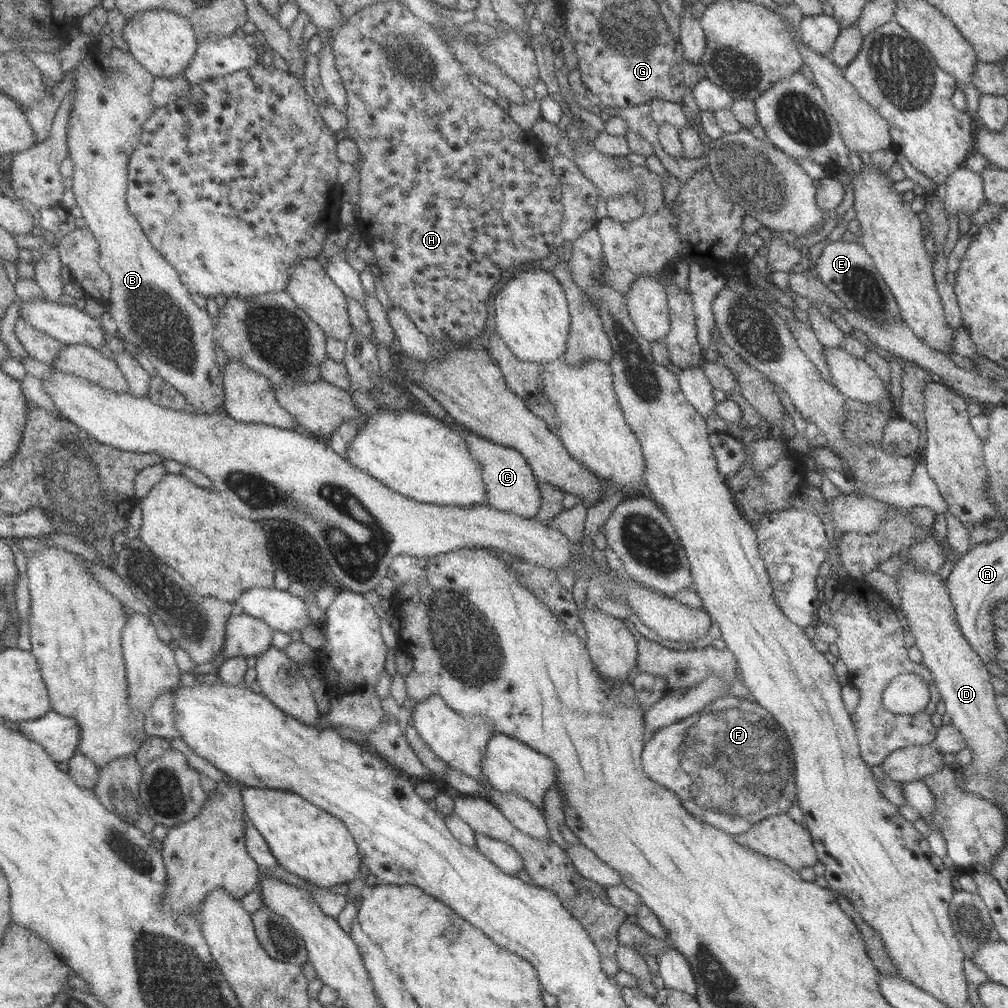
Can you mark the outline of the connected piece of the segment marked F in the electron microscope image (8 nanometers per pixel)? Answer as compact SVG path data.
M723 696L700 713L670 724L645 742L641 754L644 772L655 783L674 791L686 812L731 835L742 834L754 823L788 813L797 802L795 756L777 720L756 702Z

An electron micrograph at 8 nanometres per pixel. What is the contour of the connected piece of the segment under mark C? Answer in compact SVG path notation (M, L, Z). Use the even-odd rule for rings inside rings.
M460 423L453 424L455 431L465 440L473 458L476 458L484 484L486 485L486 504L504 512L512 512L528 519L534 518L541 505L540 482L535 479L532 468L515 448L505 447L481 437Z

